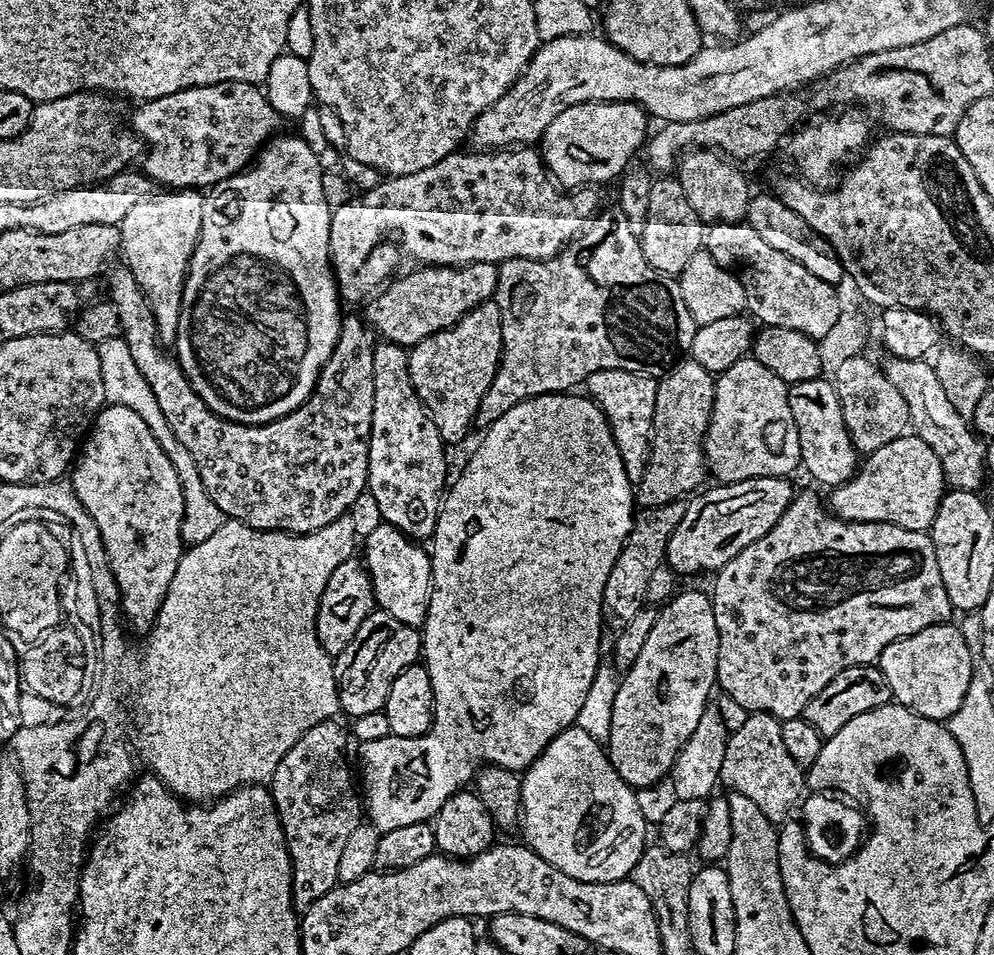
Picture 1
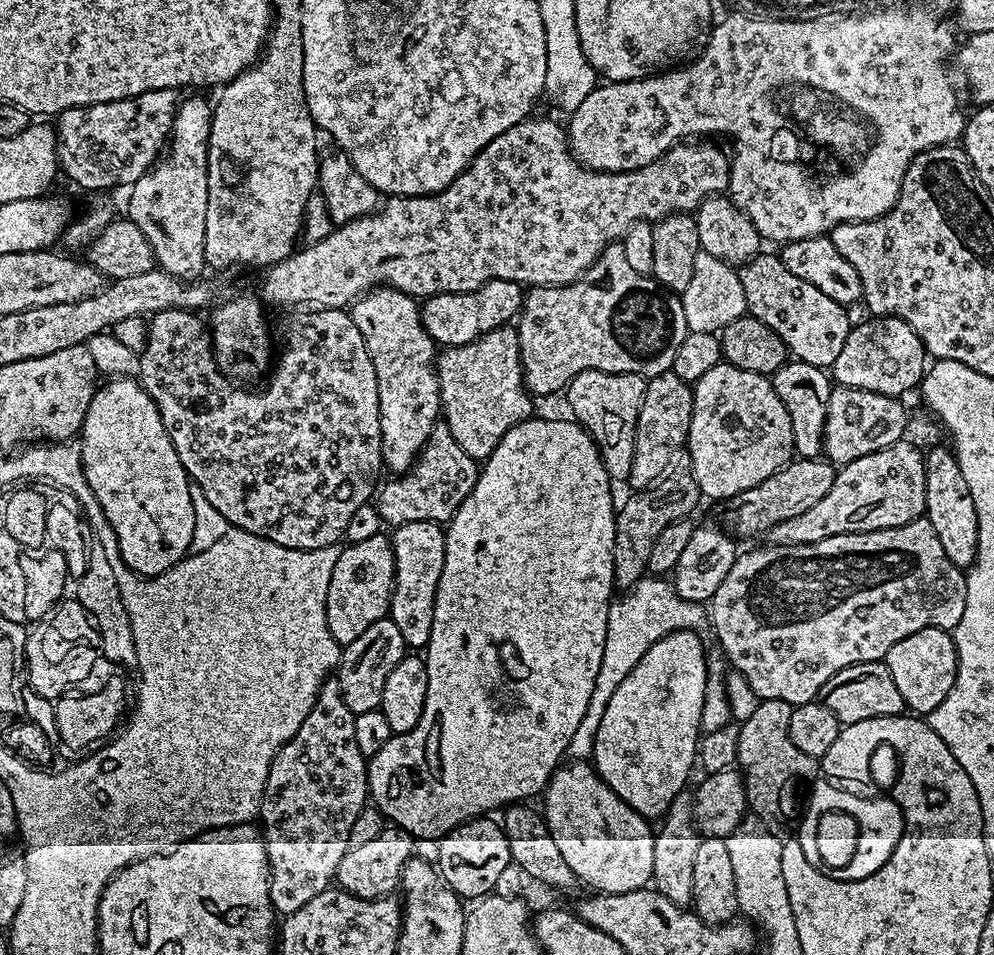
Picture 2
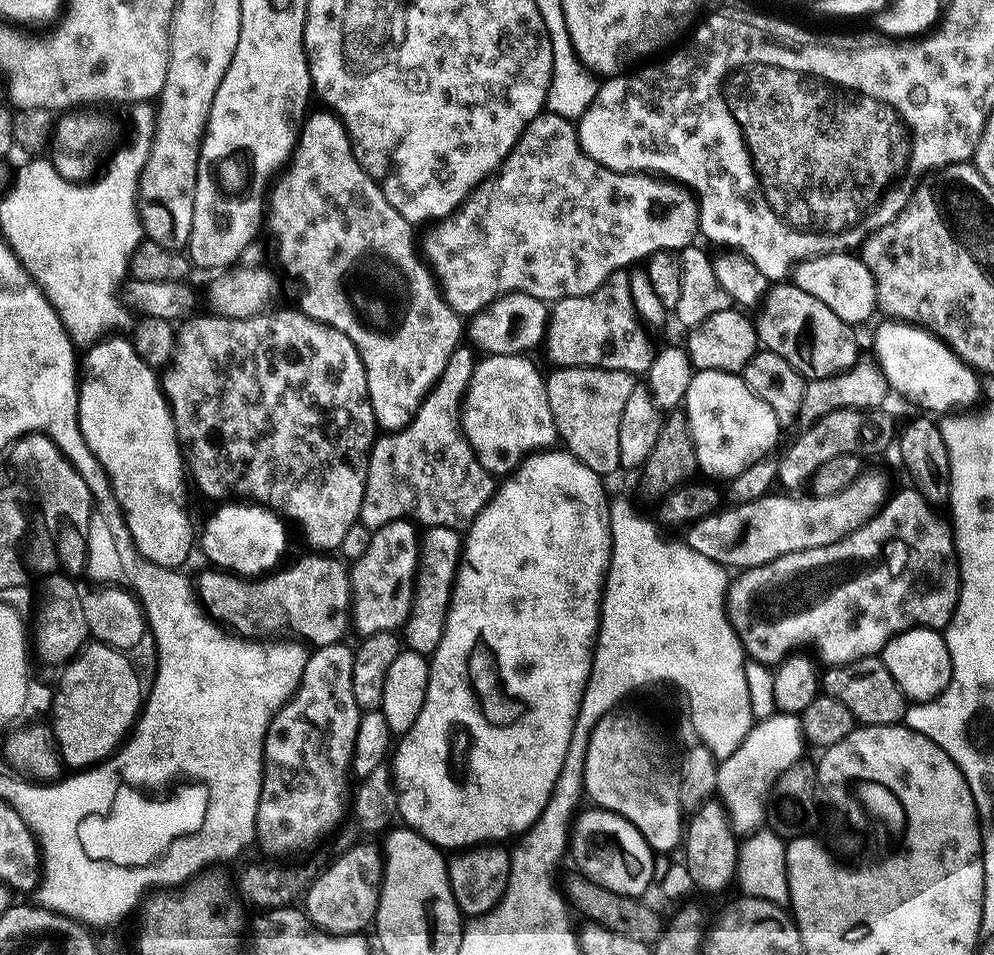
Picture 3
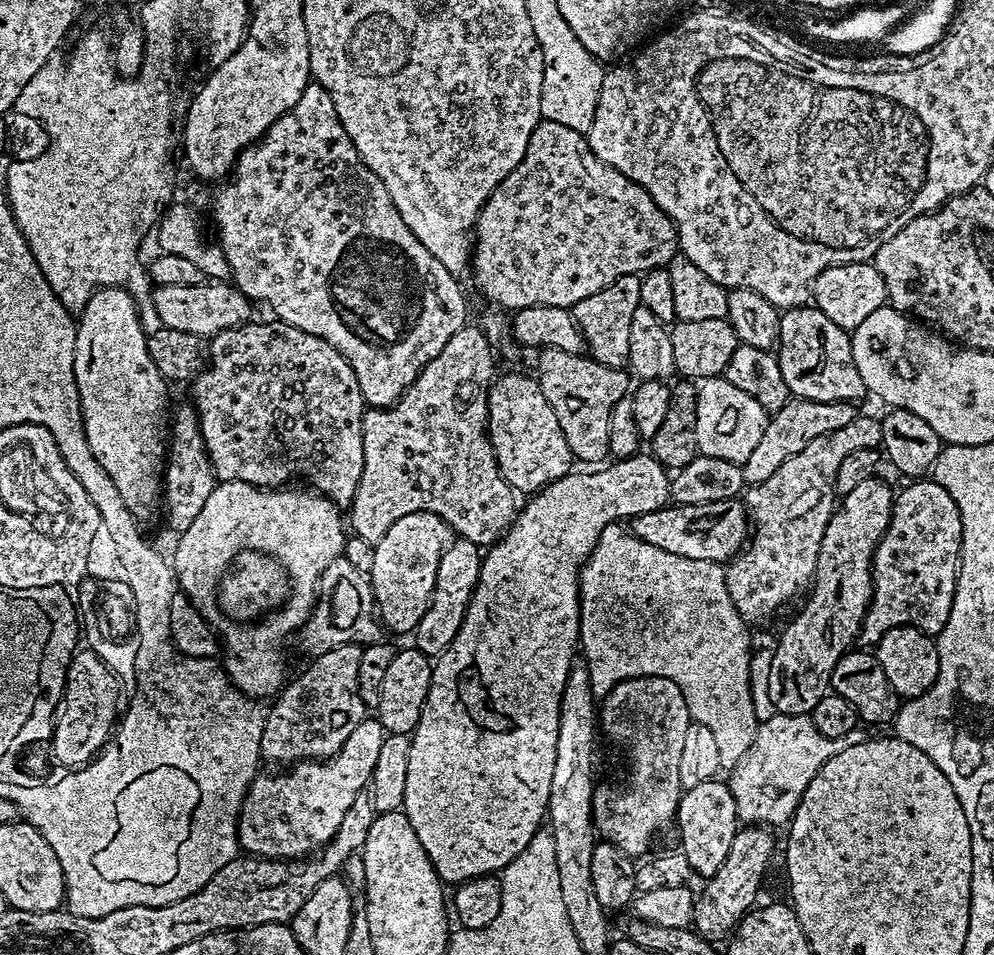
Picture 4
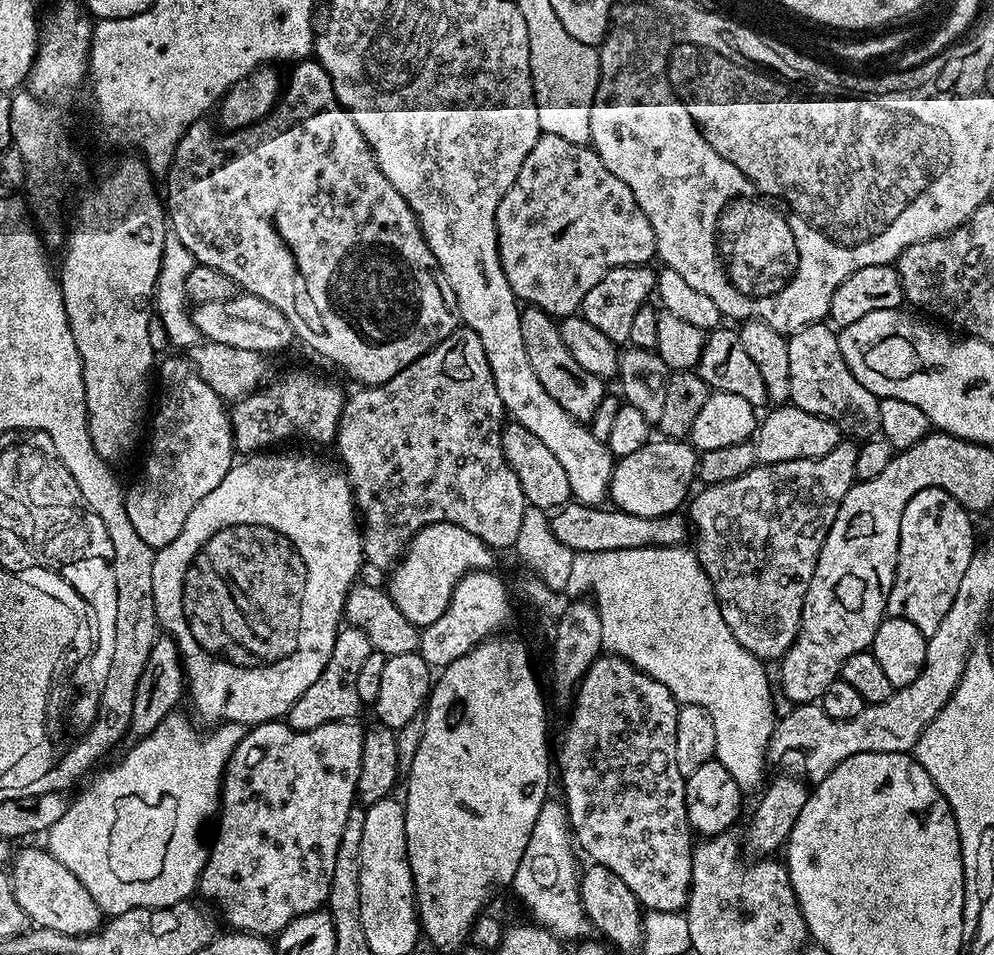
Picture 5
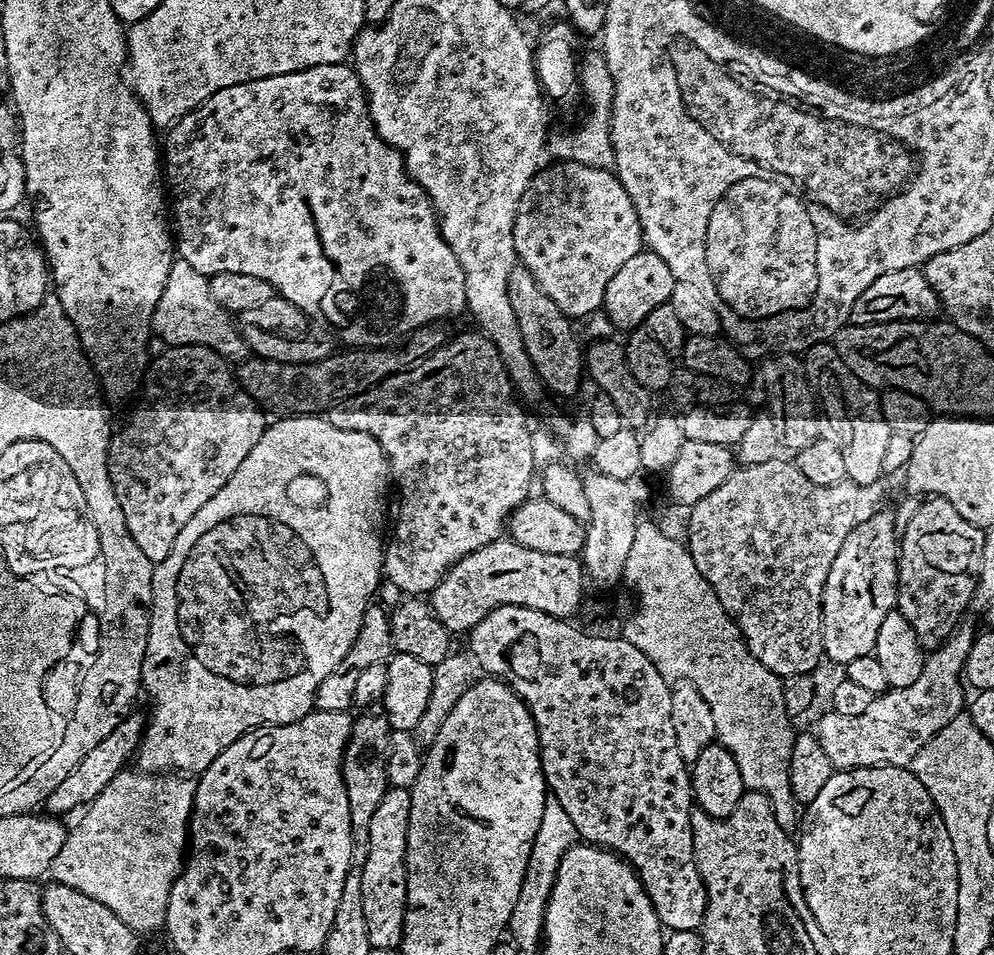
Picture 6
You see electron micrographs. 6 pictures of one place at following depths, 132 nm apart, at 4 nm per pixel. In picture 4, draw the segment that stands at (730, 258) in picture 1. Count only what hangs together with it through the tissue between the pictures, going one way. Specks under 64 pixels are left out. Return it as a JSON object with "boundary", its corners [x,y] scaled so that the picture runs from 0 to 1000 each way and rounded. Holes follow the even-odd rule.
{"boundary":[[[806,320],[786,326],[785,355],[779,372],[798,416],[821,421],[861,421],[865,414],[870,414],[871,407],[859,379],[856,351],[835,337],[825,323]]]}

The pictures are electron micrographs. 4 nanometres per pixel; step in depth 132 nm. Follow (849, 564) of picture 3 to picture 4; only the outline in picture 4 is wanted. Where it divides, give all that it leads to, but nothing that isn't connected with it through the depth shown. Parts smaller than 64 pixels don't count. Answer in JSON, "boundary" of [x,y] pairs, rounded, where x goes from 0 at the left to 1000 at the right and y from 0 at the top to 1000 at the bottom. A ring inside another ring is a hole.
{"boundary":[[[937,501],[913,505],[906,515],[902,514],[897,530],[893,553],[881,570],[877,582],[877,626],[869,649],[866,651],[864,673],[880,676],[891,663],[900,658],[925,658],[935,664],[945,664],[956,647],[962,617],[962,600],[966,597],[966,573],[968,572],[968,542],[960,521],[947,507]]]}

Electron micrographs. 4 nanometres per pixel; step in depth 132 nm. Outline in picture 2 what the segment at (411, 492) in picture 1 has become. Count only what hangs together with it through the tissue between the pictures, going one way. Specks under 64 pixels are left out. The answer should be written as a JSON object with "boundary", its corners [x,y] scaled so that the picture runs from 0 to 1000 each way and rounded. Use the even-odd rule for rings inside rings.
{"boundary":[[[383,299],[359,312],[352,326],[356,341],[364,349],[364,358],[368,358],[368,366],[372,366],[372,379],[376,379],[376,392],[380,396],[380,421],[382,422],[382,445],[384,446],[384,463],[382,480],[391,495],[409,494],[423,472],[427,469],[429,459],[433,459],[433,450],[444,435],[443,405],[439,395],[439,374],[441,361],[433,354],[429,341],[423,332],[424,319],[420,311],[409,310],[404,304]]]}

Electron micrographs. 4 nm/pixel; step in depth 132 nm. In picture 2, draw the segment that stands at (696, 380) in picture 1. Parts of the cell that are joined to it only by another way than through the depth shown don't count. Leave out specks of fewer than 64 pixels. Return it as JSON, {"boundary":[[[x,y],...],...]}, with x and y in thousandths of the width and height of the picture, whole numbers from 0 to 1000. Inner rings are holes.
{"boundary":[[[667,390],[652,398],[650,413],[646,417],[646,429],[642,434],[638,488],[634,488],[634,501],[630,504],[633,512],[655,511],[665,502],[669,493],[667,490],[675,484],[676,476],[691,466],[696,437],[696,407],[697,403],[693,399],[682,396],[682,392],[677,390]]]}

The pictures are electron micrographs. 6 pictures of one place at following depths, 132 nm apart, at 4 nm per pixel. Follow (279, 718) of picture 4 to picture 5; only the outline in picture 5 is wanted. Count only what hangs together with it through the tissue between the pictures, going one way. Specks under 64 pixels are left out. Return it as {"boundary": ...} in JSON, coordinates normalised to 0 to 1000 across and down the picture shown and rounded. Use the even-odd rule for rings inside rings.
{"boundary":[[[356,655],[343,657],[338,664],[332,693],[328,693],[328,702],[324,702],[320,714],[316,714],[316,718],[312,718],[312,723],[308,723],[308,727],[304,727],[304,731],[300,731],[300,735],[296,735],[296,739],[290,745],[288,757],[293,760],[295,766],[308,766],[325,758],[358,752],[364,745],[360,731],[360,705],[364,702],[364,693],[372,689],[375,681],[374,673],[364,660]]]}

